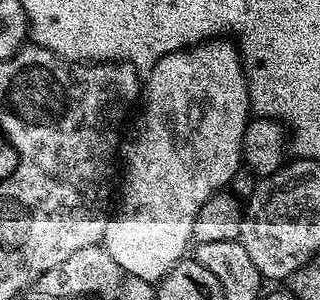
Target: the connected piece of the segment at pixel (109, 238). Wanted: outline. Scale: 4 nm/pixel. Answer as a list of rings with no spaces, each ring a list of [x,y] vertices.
[[[215,38],[204,40],[201,44],[182,49],[181,52],[169,52],[164,54],[144,76],[144,99],[141,101],[142,113],[138,116],[138,125],[134,128],[134,133],[130,136],[130,141],[123,143],[120,148],[120,160],[126,163],[126,169],[121,169],[120,184],[122,180],[122,205],[118,208],[118,216],[111,215],[106,222],[106,233],[102,239],[102,244],[108,254],[112,254],[112,259],[116,261],[116,266],[120,266],[126,276],[144,278],[151,282],[162,279],[166,273],[171,272],[175,264],[187,255],[192,244],[192,222],[196,222],[196,214],[208,198],[215,196],[217,192],[223,191],[231,183],[233,175],[238,168],[243,167],[242,139],[246,124],[252,119],[252,109],[250,107],[250,91],[246,85],[246,74],[242,67],[242,57],[238,51],[237,43],[230,38]]]

